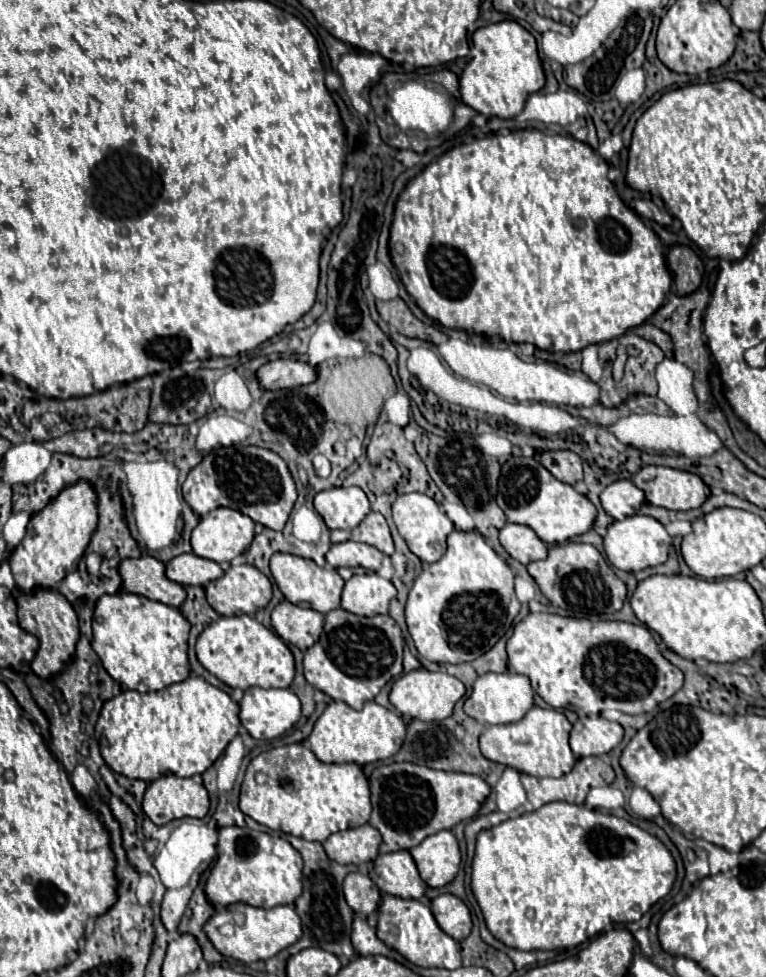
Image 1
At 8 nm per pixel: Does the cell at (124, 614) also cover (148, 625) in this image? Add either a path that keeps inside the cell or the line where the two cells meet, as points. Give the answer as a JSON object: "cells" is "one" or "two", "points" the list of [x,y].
{"cells":"one","points":[[136,617]]}

